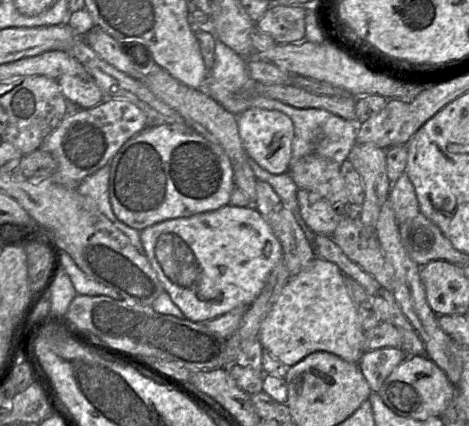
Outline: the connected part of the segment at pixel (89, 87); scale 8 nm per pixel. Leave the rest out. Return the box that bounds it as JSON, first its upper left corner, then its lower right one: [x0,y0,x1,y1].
[57,75,105,109]

